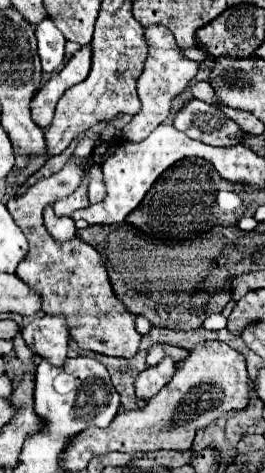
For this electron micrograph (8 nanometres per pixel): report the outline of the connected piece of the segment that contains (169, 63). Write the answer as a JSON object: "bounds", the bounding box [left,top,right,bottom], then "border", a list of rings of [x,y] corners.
{"bounds":[122,25,198,141],"border":[[[149,25],[145,27],[145,35],[150,47],[148,47],[148,59],[144,63],[144,71],[140,75],[140,81],[136,83],[136,90],[140,101],[142,101],[142,111],[132,117],[132,120],[122,129],[122,140],[142,141],[152,129],[156,129],[170,113],[170,103],[172,99],[182,93],[182,89],[190,83],[190,79],[198,71],[198,63],[190,61],[188,57],[182,55],[180,47],[176,45],[176,39],[168,29],[162,25]]]}

